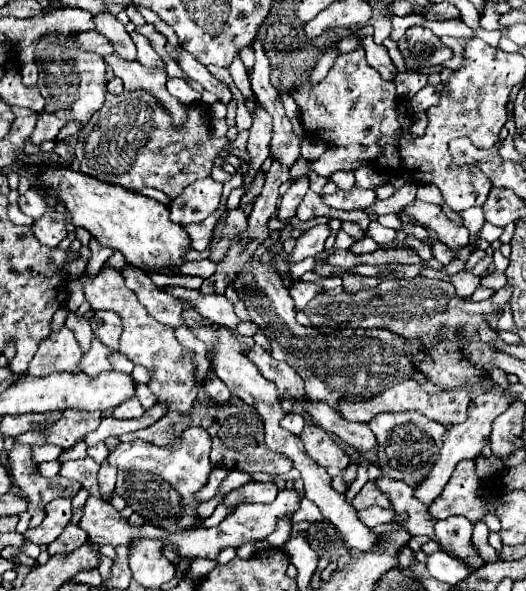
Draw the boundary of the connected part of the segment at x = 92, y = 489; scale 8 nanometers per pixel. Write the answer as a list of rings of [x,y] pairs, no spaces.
[[[85,457],[83,459],[83,485],[93,497],[101,497],[99,485],[97,485],[97,471],[99,471],[99,463],[95,463],[91,457]]]

